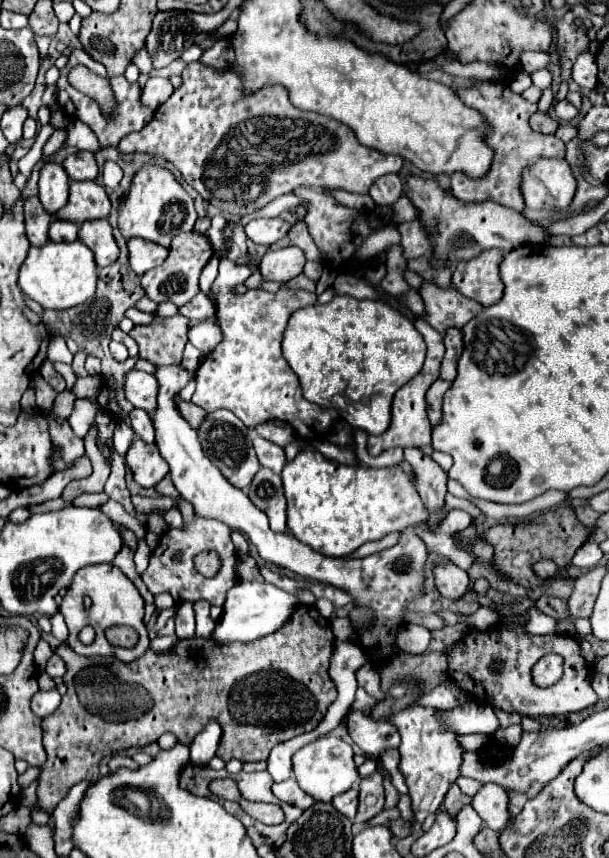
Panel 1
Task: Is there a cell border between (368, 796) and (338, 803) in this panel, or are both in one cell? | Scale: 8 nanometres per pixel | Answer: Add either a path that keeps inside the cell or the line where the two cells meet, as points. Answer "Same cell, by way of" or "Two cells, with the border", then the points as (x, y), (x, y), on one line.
Two cells, with the border (354, 822), (358, 811), (358, 796), (360, 791), (360, 787), (358, 786), (358, 784)

